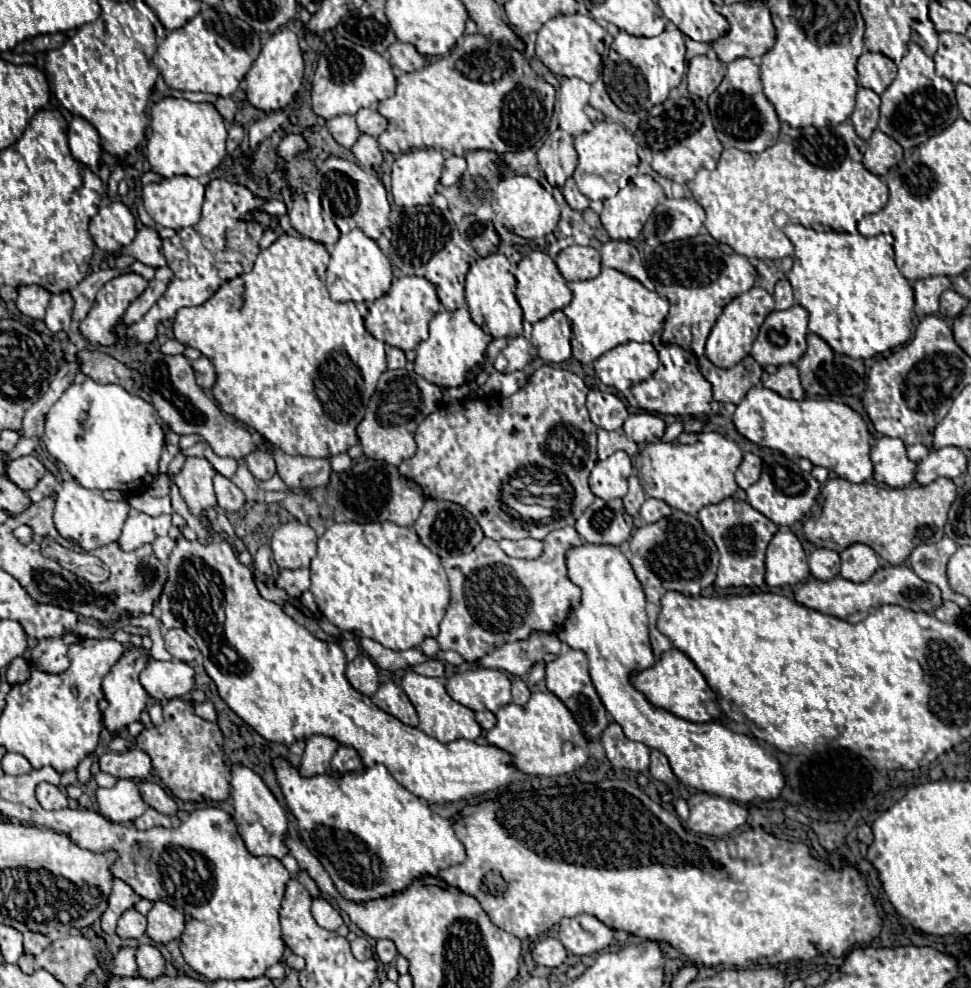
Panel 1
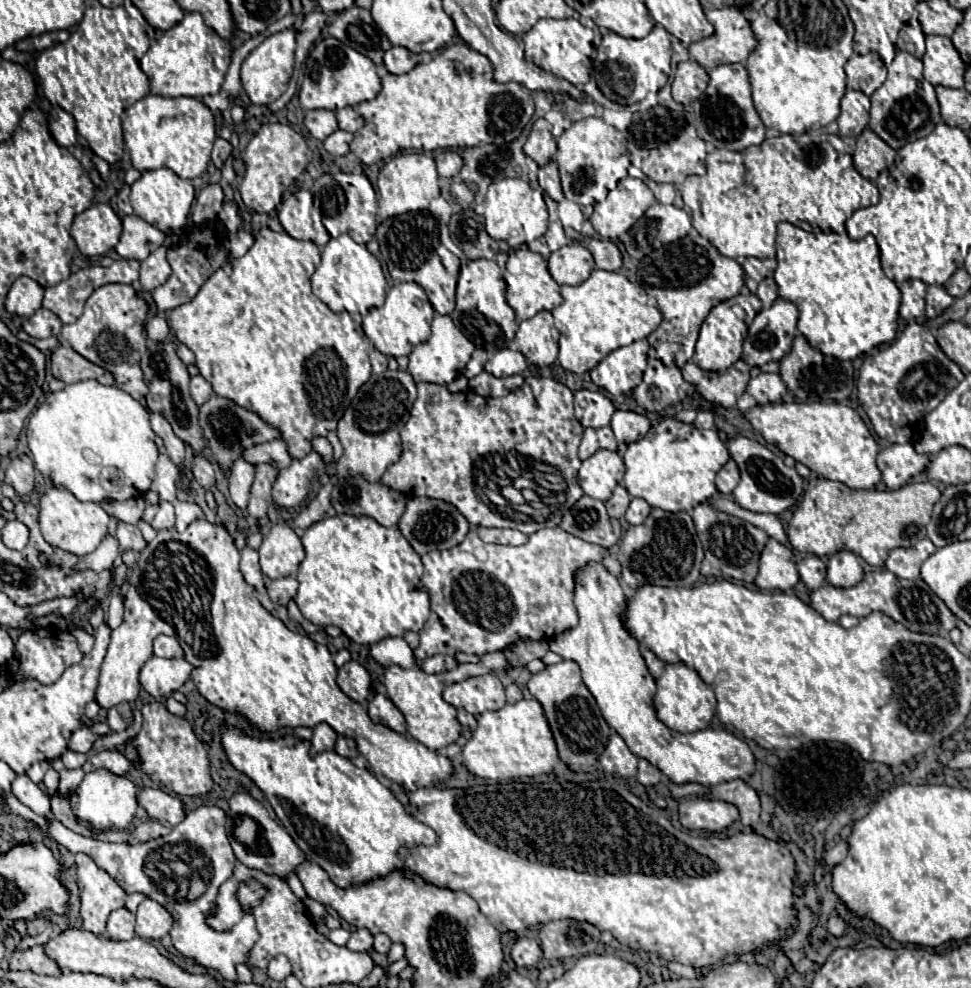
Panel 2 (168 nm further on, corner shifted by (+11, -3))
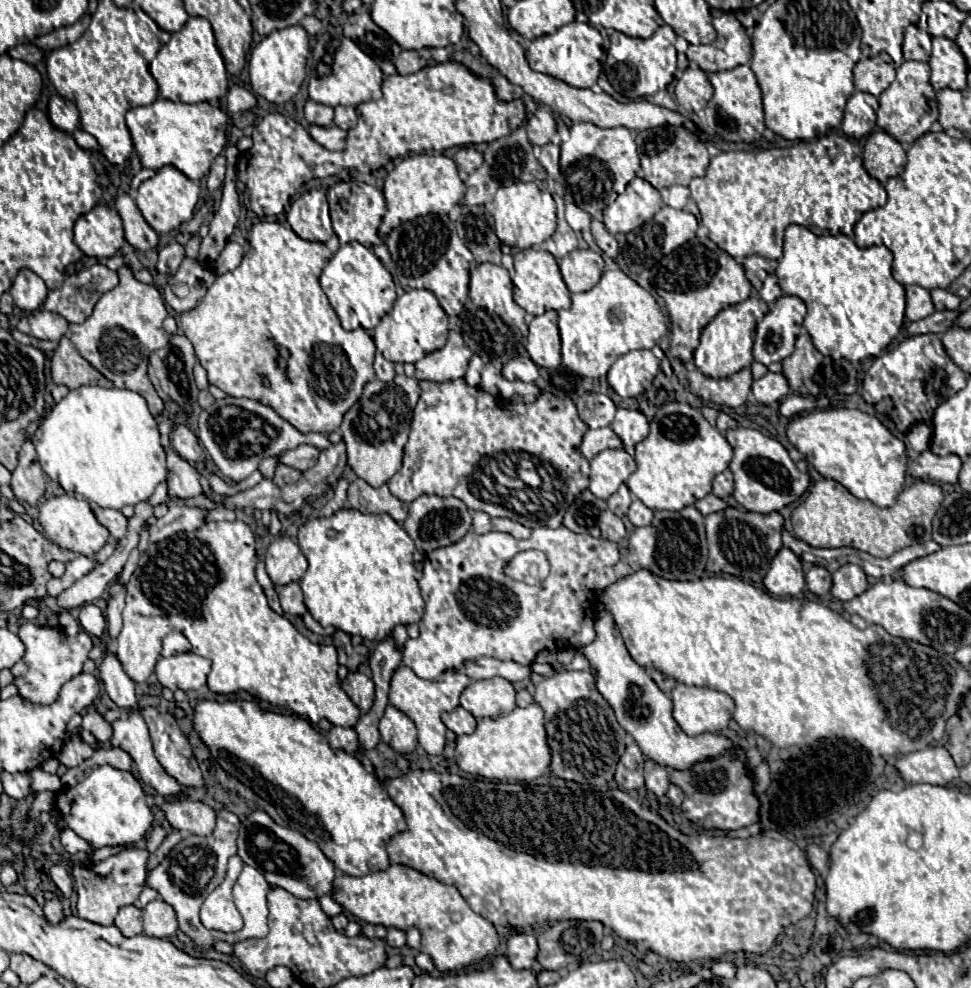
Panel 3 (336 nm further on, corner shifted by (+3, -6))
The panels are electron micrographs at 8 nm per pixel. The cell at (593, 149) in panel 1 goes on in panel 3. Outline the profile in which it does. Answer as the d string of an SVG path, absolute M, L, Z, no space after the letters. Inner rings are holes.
M578 122L570 128L570 138L560 146L560 170L576 206L594 216L616 200L614 180L632 180L640 170L634 136L628 128L598 128L590 122Z

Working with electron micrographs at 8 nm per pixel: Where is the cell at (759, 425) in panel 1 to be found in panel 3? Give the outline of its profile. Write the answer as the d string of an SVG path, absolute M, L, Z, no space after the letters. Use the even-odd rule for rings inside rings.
M840 406L814 410L798 416L788 426L790 442L824 476L846 486L856 498L870 500L876 506L894 506L904 488L908 454L906 444L896 438L876 416L862 410Z

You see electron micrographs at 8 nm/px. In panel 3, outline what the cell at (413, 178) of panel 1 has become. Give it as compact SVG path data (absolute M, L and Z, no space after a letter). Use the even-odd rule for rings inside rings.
M414 154L401 160L394 170L386 176L384 198L388 212L384 214L379 232L386 237L398 224L414 220L424 214L448 214L456 204L462 202L466 194L466 184L458 174L458 166L452 158L444 154Z

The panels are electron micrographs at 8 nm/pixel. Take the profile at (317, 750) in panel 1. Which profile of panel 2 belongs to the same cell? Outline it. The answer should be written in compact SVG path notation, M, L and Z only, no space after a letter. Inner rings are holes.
M326 723L316 725L316 727L314 727L314 735L312 735L312 739L310 739L310 743L312 743L310 755L316 757L316 755L322 753L322 751L332 751L332 749L334 749L334 743L336 743L336 737L338 737L338 735L334 733L334 729L332 729L330 725L326 725Z

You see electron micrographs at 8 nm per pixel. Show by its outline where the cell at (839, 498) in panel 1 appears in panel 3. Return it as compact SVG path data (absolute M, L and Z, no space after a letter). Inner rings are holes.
M818 480L810 486L802 504L792 512L792 528L796 538L804 540L814 548L840 548L854 546L856 550L868 552L878 558L888 558L894 552L928 542L932 534L932 518L940 508L944 494L938 484L916 482L908 486L898 502L890 508L878 508L870 500L854 498L842 484L836 480Z

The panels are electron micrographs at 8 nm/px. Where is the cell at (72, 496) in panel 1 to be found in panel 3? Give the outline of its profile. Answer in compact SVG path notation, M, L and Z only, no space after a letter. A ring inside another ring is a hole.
M54 496L50 500L46 500L42 506L40 506L40 516L38 516L38 522L46 534L48 540L52 540L54 544L58 544L60 548L66 548L66 550L72 550L76 554L82 554L82 556L94 556L108 540L108 530L98 524L96 516L92 514L88 502L84 500L78 500L74 496Z

